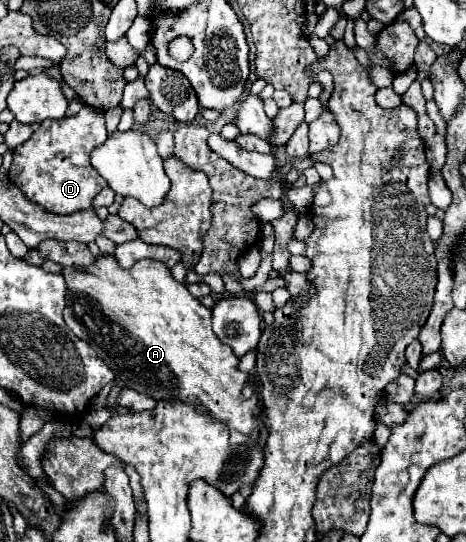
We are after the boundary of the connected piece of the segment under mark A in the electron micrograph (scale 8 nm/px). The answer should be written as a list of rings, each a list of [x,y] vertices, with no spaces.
[[[100,255],[88,267],[64,267],[62,275],[66,279],[66,325],[106,361],[122,385],[162,401],[180,399],[184,403],[198,403],[202,411],[210,411],[228,425],[230,443],[240,445],[258,439],[262,401],[258,401],[256,395],[250,399],[242,395],[242,385],[250,375],[238,371],[238,357],[232,355],[232,349],[224,347],[212,331],[212,311],[192,297],[186,285],[178,283],[164,263],[142,259],[136,261],[132,269],[120,269],[114,255]]]

